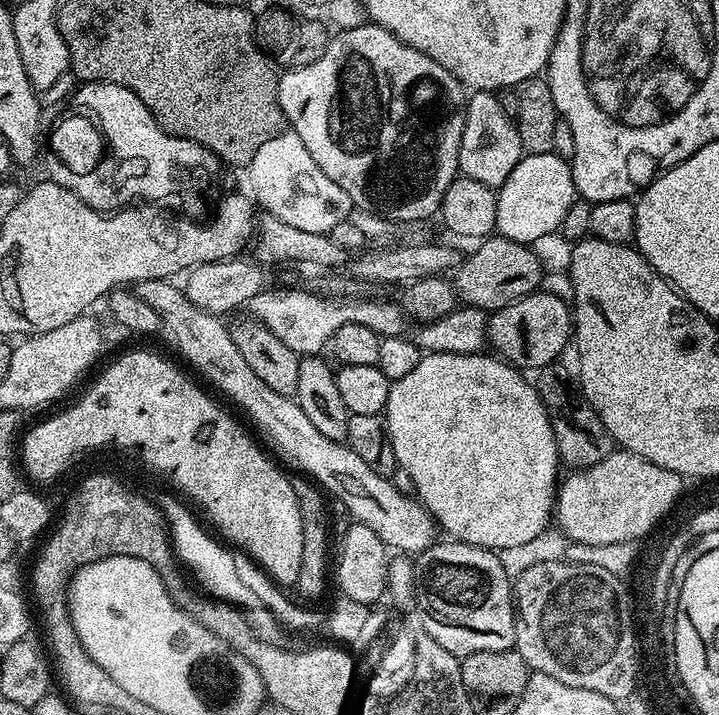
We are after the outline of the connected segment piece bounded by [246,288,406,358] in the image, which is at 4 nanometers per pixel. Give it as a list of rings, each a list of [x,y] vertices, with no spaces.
[[[276,288],[259,292],[257,296],[246,305],[246,312],[249,317],[255,318],[259,323],[266,326],[266,330],[270,330],[270,334],[274,334],[286,346],[290,346],[290,350],[294,350],[296,355],[303,358],[306,356],[314,356],[323,353],[329,347],[334,330],[338,330],[338,326],[346,326],[350,322],[358,322],[362,326],[367,326],[369,330],[374,330],[380,337],[399,336],[405,331],[406,317],[404,309],[399,303],[388,300],[360,300],[364,298],[352,298],[356,300],[331,300],[328,296],[319,296],[316,292],[303,292],[300,288]]]

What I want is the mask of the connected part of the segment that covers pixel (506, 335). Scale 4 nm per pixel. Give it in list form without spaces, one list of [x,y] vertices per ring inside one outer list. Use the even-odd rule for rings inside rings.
[[[537,290],[508,307],[491,313],[486,322],[486,340],[497,355],[521,370],[539,370],[553,363],[569,345],[573,327],[569,303],[552,293]]]

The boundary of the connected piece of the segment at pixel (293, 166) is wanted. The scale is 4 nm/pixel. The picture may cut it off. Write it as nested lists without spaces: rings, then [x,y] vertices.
[[[291,130],[279,132],[270,138],[270,142],[258,146],[258,154],[254,154],[246,172],[252,175],[250,192],[255,203],[267,215],[282,218],[286,226],[295,226],[310,234],[326,234],[334,230],[338,222],[349,219],[354,209],[346,190],[318,170],[318,162],[314,162],[314,158],[310,158],[310,150],[302,146],[302,138]]]

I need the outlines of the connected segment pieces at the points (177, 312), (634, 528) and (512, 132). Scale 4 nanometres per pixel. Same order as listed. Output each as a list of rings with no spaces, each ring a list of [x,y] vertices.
[[[171,279],[144,280],[135,285],[134,291],[172,331],[181,354],[273,440],[271,455],[281,465],[296,468],[292,470],[315,482],[329,497],[337,496],[348,507],[351,519],[374,530],[388,550],[400,554],[425,552],[437,539],[438,525],[419,499],[402,494],[389,477],[374,474],[347,443],[326,438],[326,434],[320,433],[314,422],[306,418],[302,406],[293,397],[270,390],[270,386],[250,370],[238,346],[234,346],[229,325],[223,324],[217,313],[194,306],[188,295],[172,284],[175,283]]]
[[[613,450],[606,458],[602,458],[602,462],[598,462],[589,468],[581,468],[579,470],[572,470],[567,473],[563,479],[559,481],[556,489],[556,506],[554,509],[554,524],[555,527],[560,527],[569,537],[567,538],[574,544],[589,544],[590,546],[610,546],[611,544],[631,544],[639,541],[639,536],[644,536],[672,507],[676,504],[676,499],[680,496],[680,491],[683,490],[686,484],[685,477],[674,474],[674,470],[662,470],[662,466],[654,466],[654,462],[646,462],[646,458],[635,456],[632,452],[623,450]]]
[[[473,91],[464,105],[464,129],[460,143],[460,172],[488,188],[499,190],[522,157],[520,135],[514,120],[503,113],[491,92]]]

